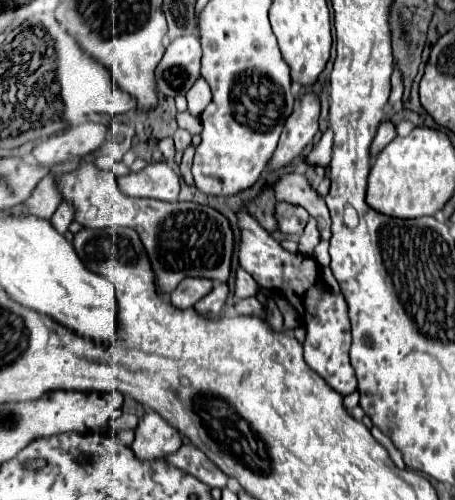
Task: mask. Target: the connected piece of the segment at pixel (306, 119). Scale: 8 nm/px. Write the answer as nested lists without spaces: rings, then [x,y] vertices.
[[[307,92],[299,98],[299,108],[285,122],[277,150],[269,162],[271,170],[283,168],[295,156],[299,156],[307,144],[311,144],[313,136],[319,130],[319,110],[321,104],[315,92]]]

